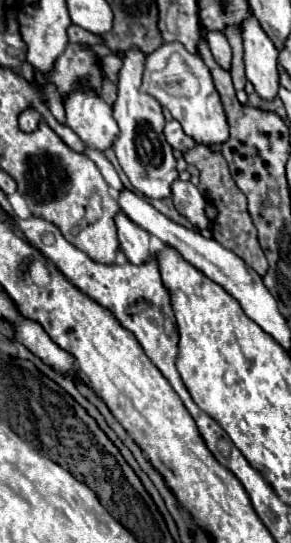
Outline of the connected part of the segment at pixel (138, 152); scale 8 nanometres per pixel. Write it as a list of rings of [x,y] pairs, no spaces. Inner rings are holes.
[[[137,48],[127,50],[123,58],[123,68],[119,72],[119,84],[117,84],[117,100],[113,104],[113,116],[119,124],[119,138],[113,144],[113,150],[117,154],[117,160],[127,174],[131,186],[141,192],[147,198],[171,198],[171,184],[179,178],[179,172],[175,168],[173,148],[169,146],[163,126],[163,108],[161,104],[145,94],[141,90],[141,76],[143,76],[143,62],[145,54],[141,54]]]

